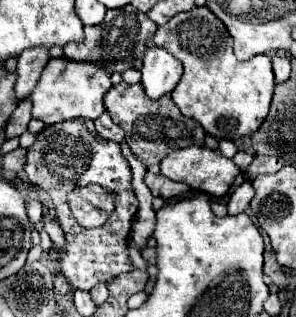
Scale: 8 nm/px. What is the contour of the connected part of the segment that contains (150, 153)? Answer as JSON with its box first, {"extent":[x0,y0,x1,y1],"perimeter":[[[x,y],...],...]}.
{"extent":[104,82,204,168],"perimeter":[[[120,82],[104,94],[104,106],[106,112],[112,116],[112,122],[118,124],[126,132],[126,144],[130,146],[132,154],[148,168],[152,164],[160,164],[160,160],[178,148],[188,146],[204,146],[204,128],[192,120],[186,118],[170,96],[162,96],[160,100],[150,100],[144,92],[144,86],[138,84],[126,84]]]}

